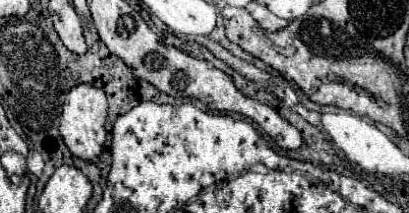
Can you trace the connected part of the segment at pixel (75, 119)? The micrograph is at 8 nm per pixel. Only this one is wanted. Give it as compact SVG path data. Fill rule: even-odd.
M76 85L66 93L66 101L62 107L58 129L60 129L60 135L66 143L66 147L76 157L90 161L102 153L104 141L106 141L106 129L104 129L106 111L108 111L108 103L106 103L106 95L102 89L96 89L92 85Z

